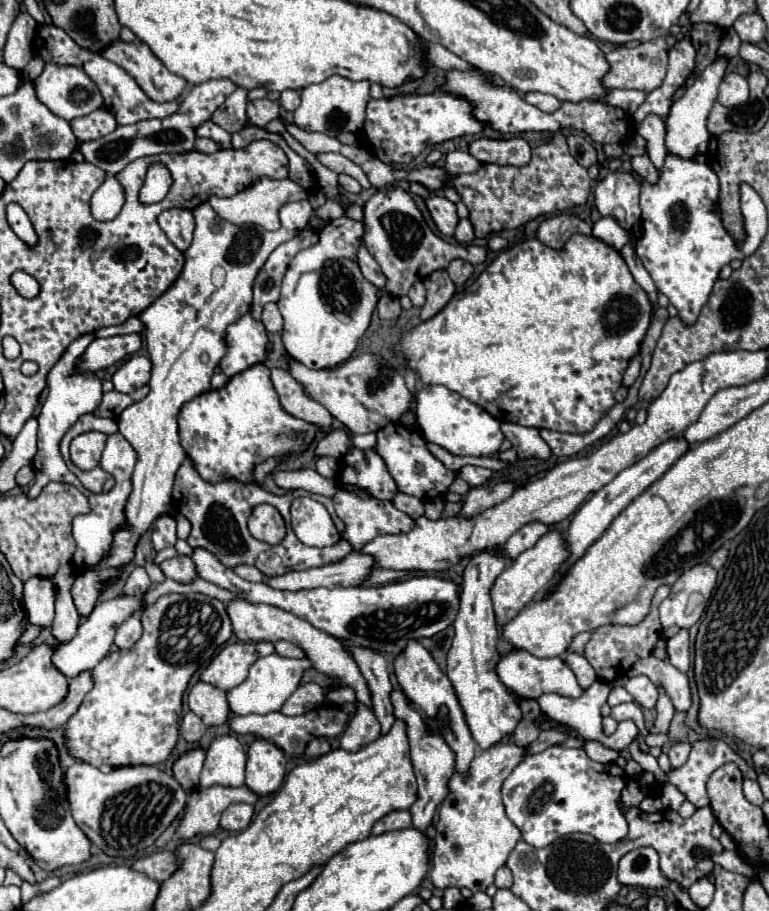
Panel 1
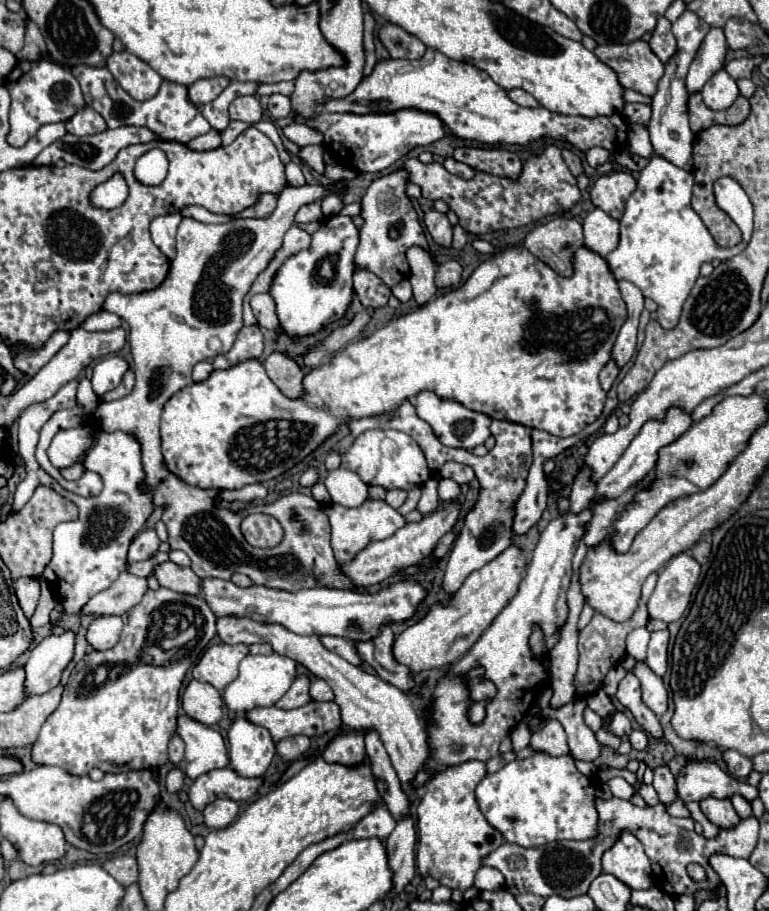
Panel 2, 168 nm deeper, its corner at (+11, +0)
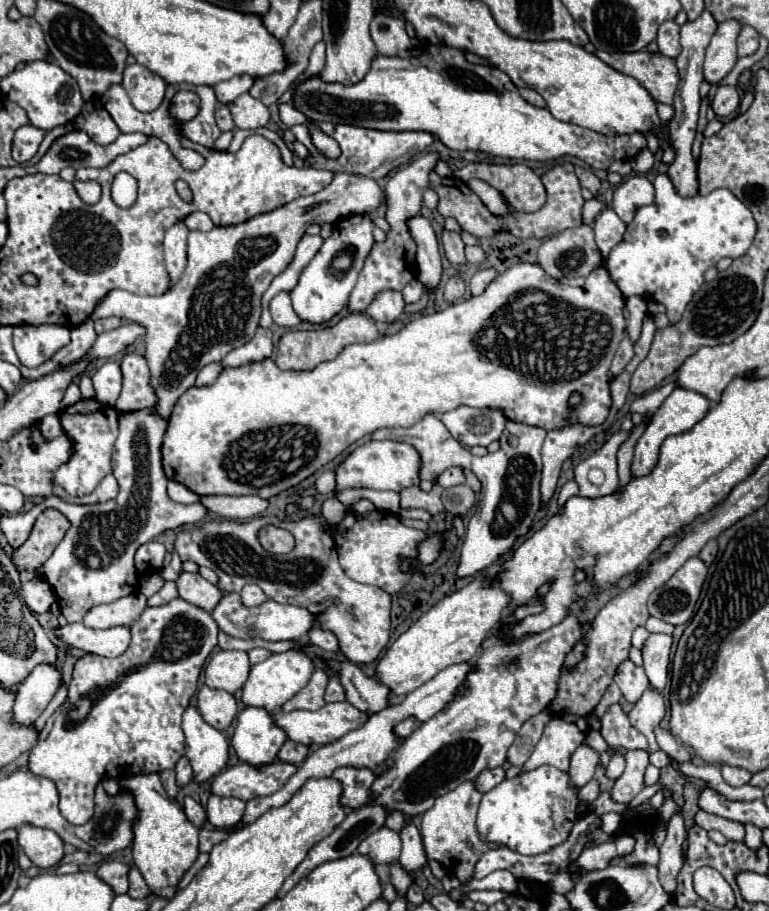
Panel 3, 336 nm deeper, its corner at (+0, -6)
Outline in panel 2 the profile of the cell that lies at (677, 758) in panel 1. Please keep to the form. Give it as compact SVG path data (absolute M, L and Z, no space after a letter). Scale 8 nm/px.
M661 765L655 769L655 779L653 779L653 787L659 793L659 801L663 805L669 805L677 799L677 791L675 791L675 777L671 773L671 769L667 765Z

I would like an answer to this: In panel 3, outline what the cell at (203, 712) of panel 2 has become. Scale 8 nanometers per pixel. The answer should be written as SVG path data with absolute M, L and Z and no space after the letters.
M202 685L202 689L198 691L198 711L206 723L222 731L234 721L238 705L234 695L230 695L228 691L218 691Z

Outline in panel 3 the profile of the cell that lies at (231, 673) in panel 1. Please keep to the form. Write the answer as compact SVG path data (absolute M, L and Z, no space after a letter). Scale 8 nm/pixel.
M218 651L204 669L204 681L212 689L234 693L246 683L248 671L250 661L246 651Z

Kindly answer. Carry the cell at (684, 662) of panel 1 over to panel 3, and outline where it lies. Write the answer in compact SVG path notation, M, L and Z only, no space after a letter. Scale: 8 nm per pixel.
M650 633L642 647L642 659L644 659L644 671L650 681L650 687L656 691L664 689L668 681L668 663L670 663L670 647L672 637L662 633Z

